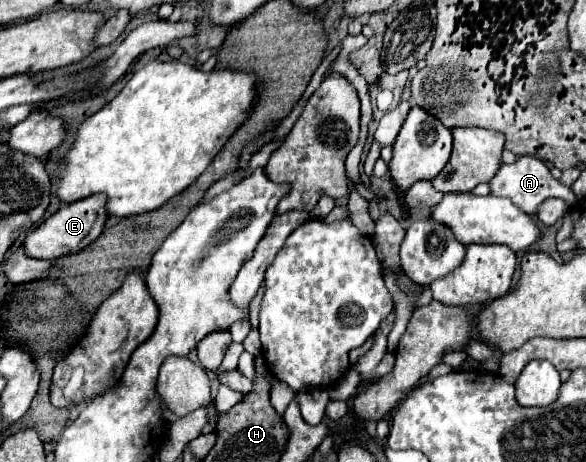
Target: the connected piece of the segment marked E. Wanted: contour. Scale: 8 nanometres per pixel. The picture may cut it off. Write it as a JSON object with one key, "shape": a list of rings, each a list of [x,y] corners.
{"shape":[[[87,196],[83,200],[65,204],[47,220],[43,220],[31,234],[27,234],[23,242],[23,250],[27,256],[43,258],[43,260],[55,260],[59,256],[75,254],[81,248],[87,248],[103,232],[105,220],[107,214],[103,212],[103,196]]]}

